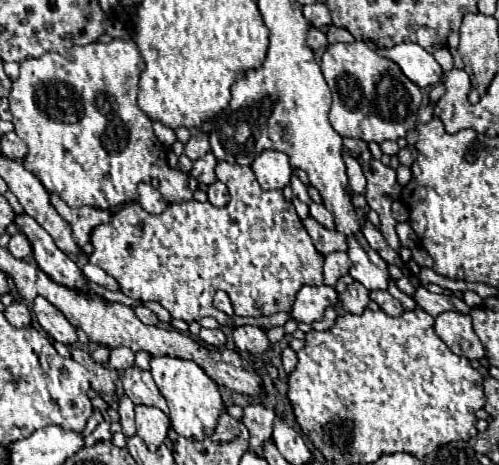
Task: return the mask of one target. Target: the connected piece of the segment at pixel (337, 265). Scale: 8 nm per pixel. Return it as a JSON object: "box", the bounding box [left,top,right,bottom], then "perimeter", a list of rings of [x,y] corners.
{"box":[324,252,352,286],"perimeter":[[[332,252],[324,258],[324,284],[334,286],[336,280],[344,274],[348,274],[352,262],[346,252]]]}

